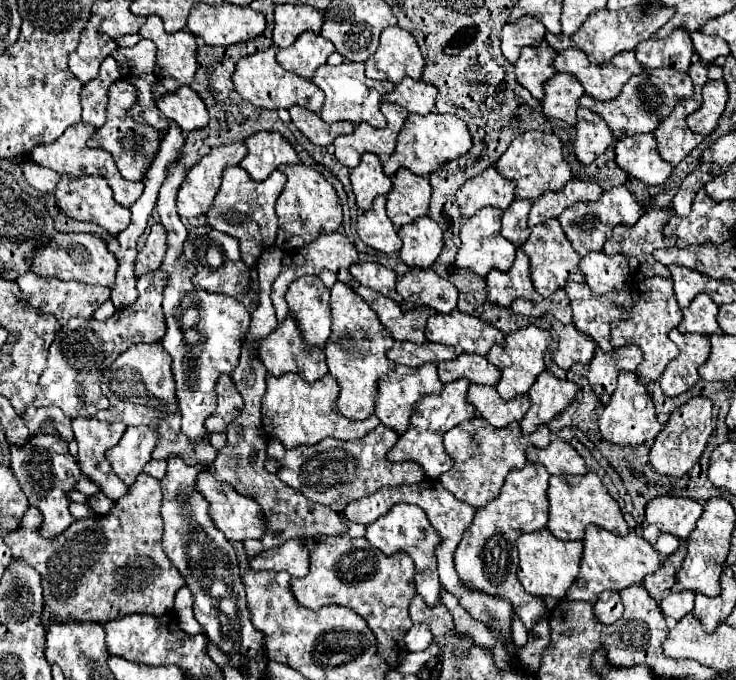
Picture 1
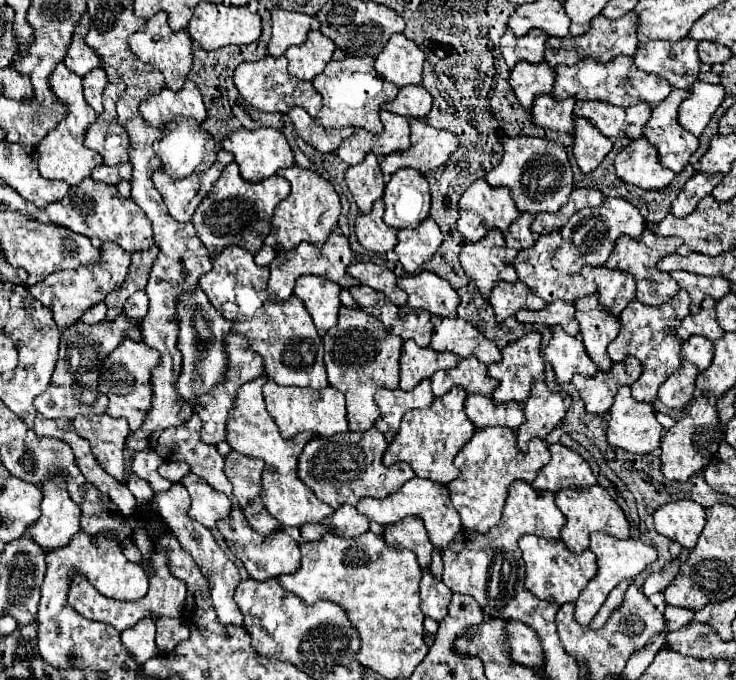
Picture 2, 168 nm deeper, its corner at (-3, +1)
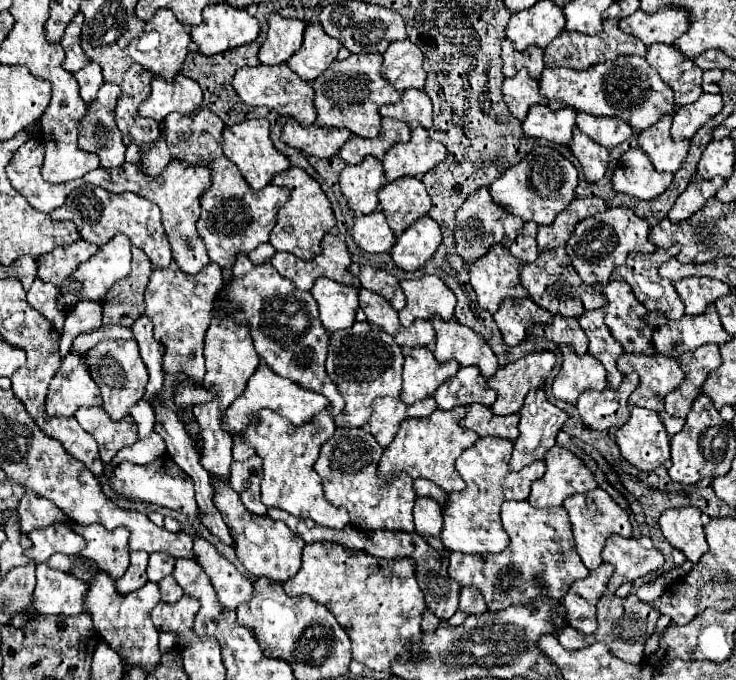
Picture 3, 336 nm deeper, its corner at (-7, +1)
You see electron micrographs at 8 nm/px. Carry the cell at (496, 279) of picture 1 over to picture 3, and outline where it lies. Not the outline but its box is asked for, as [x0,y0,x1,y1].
[494,297,552,345]

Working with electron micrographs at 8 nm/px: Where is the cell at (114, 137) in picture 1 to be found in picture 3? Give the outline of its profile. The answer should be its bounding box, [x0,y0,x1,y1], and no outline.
[78,83,126,167]

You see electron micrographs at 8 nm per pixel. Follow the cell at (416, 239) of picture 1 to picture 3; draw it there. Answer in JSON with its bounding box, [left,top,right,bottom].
[390,217,442,271]

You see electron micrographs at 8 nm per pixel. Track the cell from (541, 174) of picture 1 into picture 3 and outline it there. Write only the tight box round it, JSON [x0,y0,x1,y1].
[490,147,578,225]

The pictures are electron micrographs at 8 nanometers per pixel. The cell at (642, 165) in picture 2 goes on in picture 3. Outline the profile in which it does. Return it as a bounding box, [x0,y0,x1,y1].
[612,147,672,201]

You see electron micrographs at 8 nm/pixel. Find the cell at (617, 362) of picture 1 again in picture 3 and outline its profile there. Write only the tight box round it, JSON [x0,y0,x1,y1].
[576,373,640,431]

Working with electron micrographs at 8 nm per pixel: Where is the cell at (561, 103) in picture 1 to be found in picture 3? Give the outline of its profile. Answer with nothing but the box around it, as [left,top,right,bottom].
[522,105,576,145]

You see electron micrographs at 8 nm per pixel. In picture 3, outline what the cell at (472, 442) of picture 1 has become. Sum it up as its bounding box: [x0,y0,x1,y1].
[442,437,546,553]

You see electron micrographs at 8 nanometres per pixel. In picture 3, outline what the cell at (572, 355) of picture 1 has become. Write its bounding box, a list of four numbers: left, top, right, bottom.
[552,347,606,403]

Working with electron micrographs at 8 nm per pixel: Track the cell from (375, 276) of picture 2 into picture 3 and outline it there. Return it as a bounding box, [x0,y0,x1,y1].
[350,263,406,311]

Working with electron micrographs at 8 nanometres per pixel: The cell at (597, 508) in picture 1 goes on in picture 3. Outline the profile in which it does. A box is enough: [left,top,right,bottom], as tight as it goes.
[564,489,632,569]

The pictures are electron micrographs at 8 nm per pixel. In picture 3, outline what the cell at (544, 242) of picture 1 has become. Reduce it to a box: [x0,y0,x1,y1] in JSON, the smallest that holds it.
[520,247,606,317]

